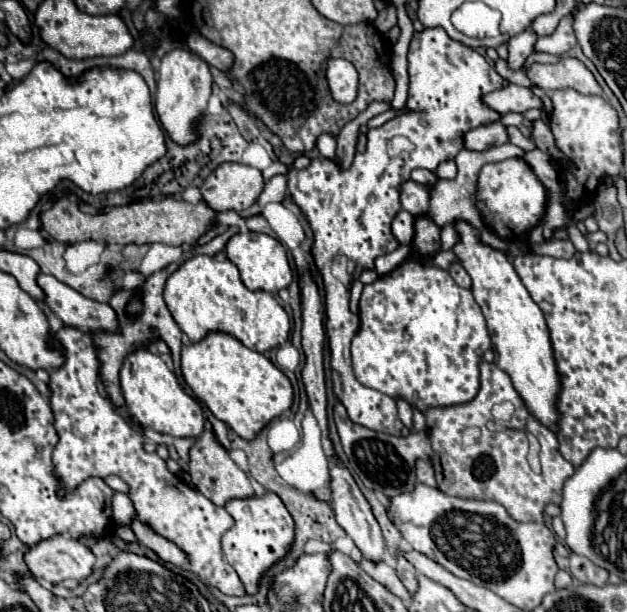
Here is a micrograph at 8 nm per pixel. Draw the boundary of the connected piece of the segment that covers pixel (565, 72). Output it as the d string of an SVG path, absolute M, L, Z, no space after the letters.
M564 57L556 65L534 63L526 75L536 87L544 91L574 89L582 95L602 95L602 87L594 79L594 75L586 69L582 61L572 57Z

